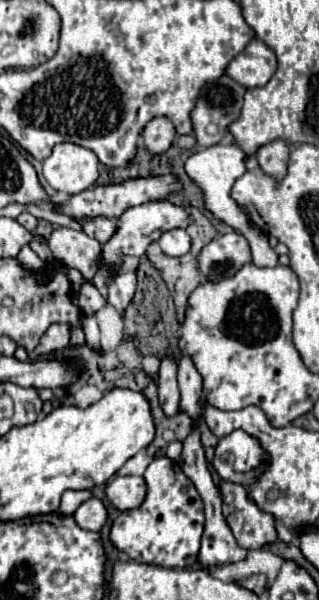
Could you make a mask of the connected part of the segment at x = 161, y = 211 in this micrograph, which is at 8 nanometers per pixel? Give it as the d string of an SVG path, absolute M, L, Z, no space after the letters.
M150 201L140 207L130 207L124 211L124 215L118 219L118 231L116 235L102 245L102 263L112 263L116 269L120 269L122 259L126 255L144 255L146 247L160 239L164 231L176 229L176 227L188 227L188 213L182 205L174 205L172 201Z

